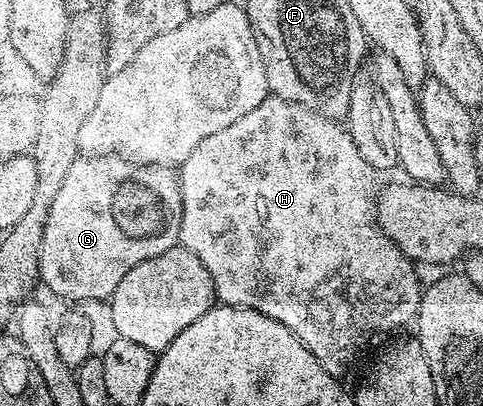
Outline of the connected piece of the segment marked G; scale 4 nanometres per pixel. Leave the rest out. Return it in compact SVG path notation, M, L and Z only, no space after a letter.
M121 154L79 158L75 166L71 166L71 174L67 174L47 214L43 246L39 252L40 283L46 284L55 295L65 300L108 301L119 282L123 282L123 278L127 278L127 274L139 266L139 262L159 258L159 254L167 254L167 250L178 247L182 222L181 182L170 169L138 166Z

